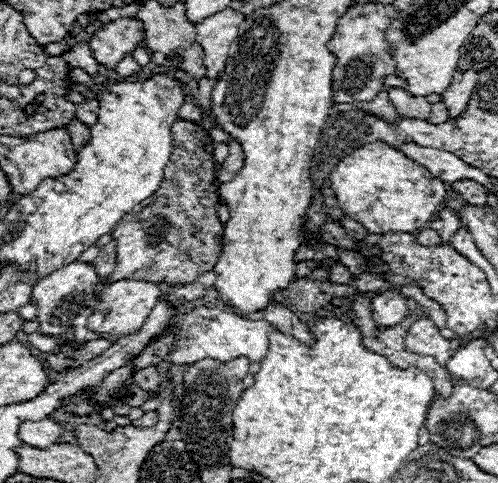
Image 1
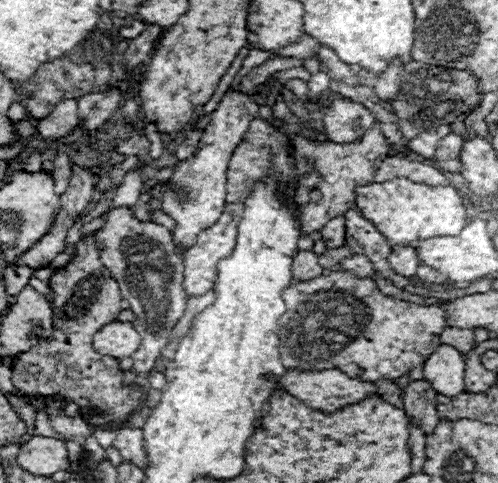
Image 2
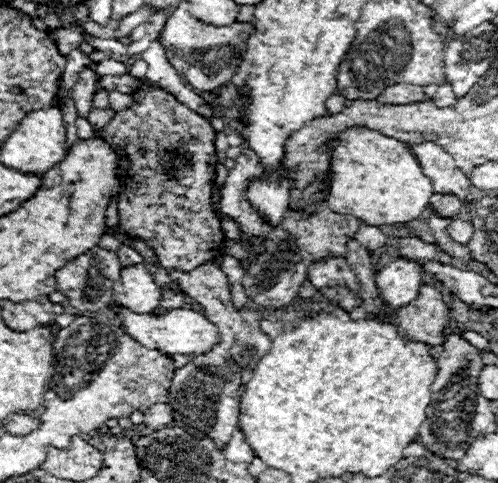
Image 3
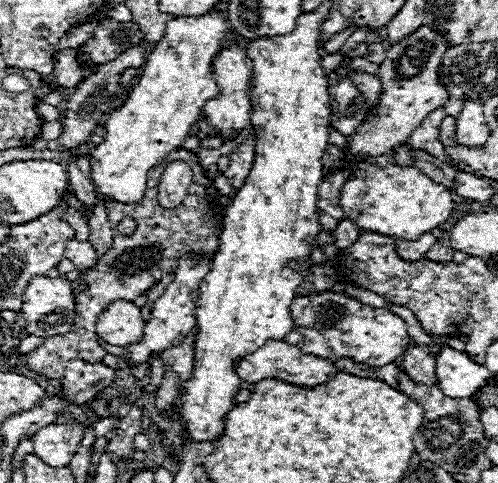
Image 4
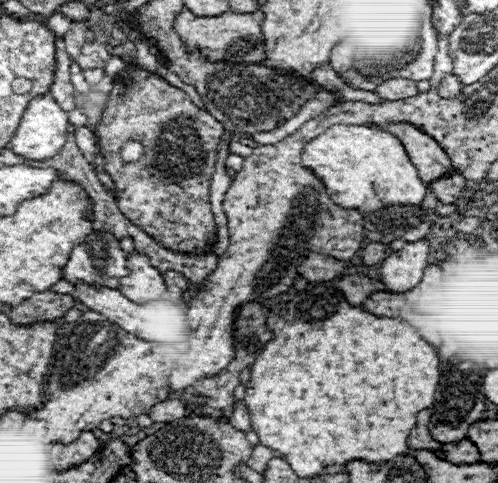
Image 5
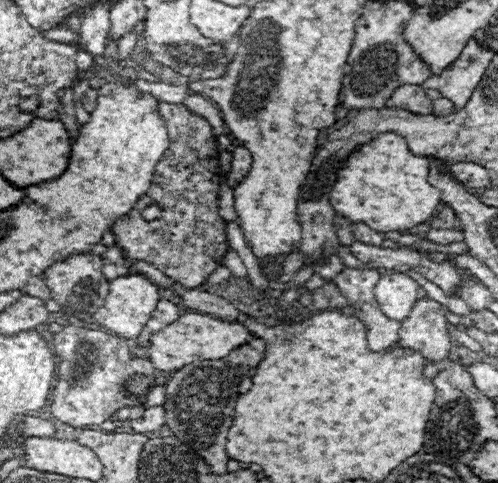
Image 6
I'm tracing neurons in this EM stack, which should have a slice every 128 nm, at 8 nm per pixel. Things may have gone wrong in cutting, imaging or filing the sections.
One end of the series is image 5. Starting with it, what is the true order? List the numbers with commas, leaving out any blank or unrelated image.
5, 3, 6, 1, 4, 2

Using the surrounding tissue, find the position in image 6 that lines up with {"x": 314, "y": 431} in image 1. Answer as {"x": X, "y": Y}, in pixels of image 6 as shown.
{"x": 312, "y": 433}

